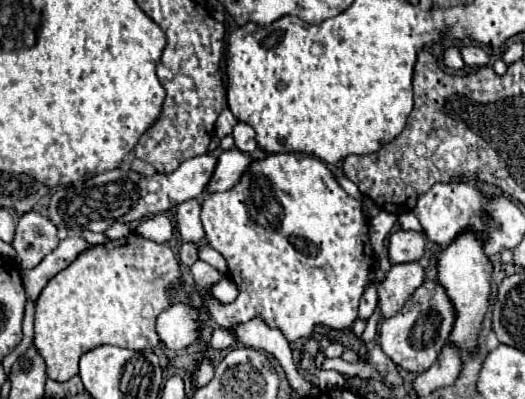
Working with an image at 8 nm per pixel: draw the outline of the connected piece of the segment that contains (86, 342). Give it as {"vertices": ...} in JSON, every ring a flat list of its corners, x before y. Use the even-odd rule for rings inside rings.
{"vertices":[[130,234,116,242,106,242,82,252,68,268,58,272,36,300,34,346,46,362,50,380,66,382,78,374,78,360,96,346,114,344,130,350,156,348,160,344,154,330,156,316,170,306,170,288,180,280,180,268,174,252,166,244,156,244,138,234]]}

